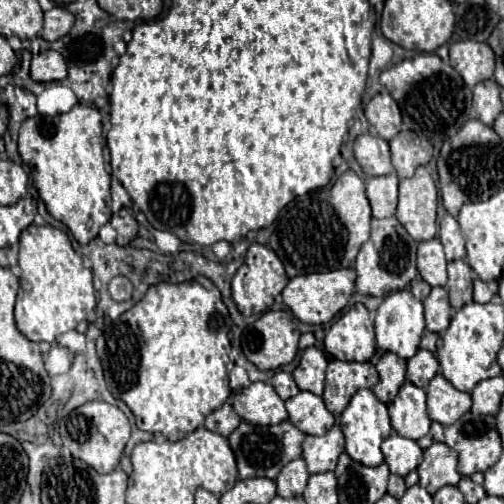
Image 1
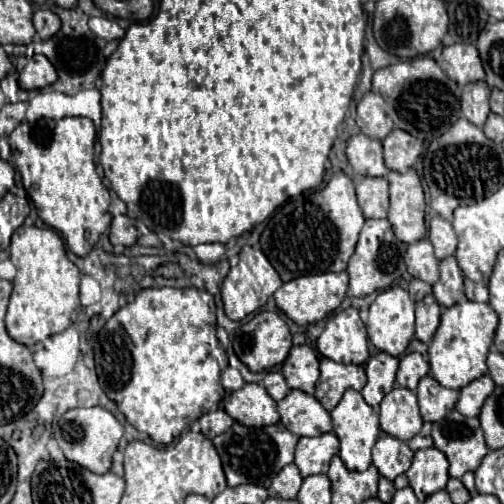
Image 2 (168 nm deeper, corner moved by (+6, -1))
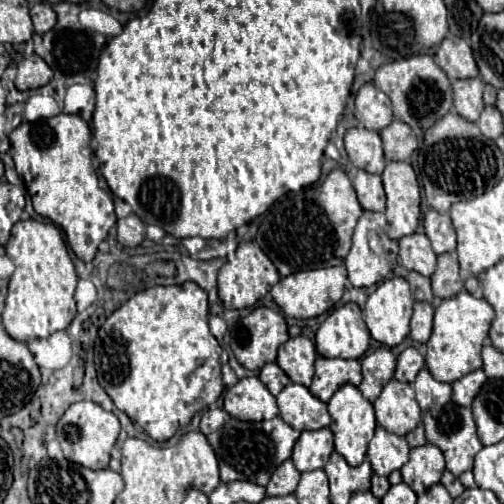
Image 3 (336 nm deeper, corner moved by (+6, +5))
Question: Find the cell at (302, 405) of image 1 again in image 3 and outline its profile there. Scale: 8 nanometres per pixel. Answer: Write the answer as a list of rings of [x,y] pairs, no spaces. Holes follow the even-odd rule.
[[[289,384],[277,396],[279,416],[295,430],[319,430],[331,424],[327,404],[315,398],[303,384]]]

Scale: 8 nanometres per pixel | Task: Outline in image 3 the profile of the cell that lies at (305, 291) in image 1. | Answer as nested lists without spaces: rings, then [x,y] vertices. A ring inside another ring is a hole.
[[[343,266],[335,268],[319,268],[319,270],[307,270],[307,272],[295,272],[291,276],[281,278],[273,288],[271,296],[277,302],[277,306],[283,310],[285,316],[307,320],[307,318],[317,318],[329,308],[333,308],[345,290],[347,282],[347,270]]]

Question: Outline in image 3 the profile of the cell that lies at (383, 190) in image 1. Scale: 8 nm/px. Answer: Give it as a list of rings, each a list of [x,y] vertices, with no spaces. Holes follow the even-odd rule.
[[[359,170],[357,176],[353,178],[353,188],[357,192],[357,198],[363,210],[371,210],[371,212],[385,210],[385,192],[383,192],[381,176]]]

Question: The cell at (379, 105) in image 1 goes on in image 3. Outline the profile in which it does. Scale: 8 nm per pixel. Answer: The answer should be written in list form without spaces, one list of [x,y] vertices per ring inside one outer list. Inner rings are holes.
[[[363,84],[355,96],[355,118],[367,130],[383,130],[393,120],[389,98],[373,84]]]

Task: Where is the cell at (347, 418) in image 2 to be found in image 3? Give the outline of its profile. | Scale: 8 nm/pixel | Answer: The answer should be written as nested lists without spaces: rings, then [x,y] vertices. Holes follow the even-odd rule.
[[[345,384],[341,386],[333,398],[327,402],[327,408],[329,408],[329,414],[333,418],[331,422],[331,430],[333,430],[333,436],[335,436],[335,450],[351,464],[351,466],[359,466],[363,460],[365,460],[365,454],[367,454],[367,444],[369,440],[373,438],[373,432],[375,432],[375,412],[373,412],[373,404],[369,400],[363,398],[363,394],[359,392],[357,386],[353,384]]]

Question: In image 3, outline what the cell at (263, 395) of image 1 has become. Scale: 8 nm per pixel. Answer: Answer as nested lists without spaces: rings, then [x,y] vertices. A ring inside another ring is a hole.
[[[243,378],[233,388],[225,392],[224,409],[237,420],[259,422],[269,420],[279,414],[275,396],[265,388],[265,384],[257,378]]]

